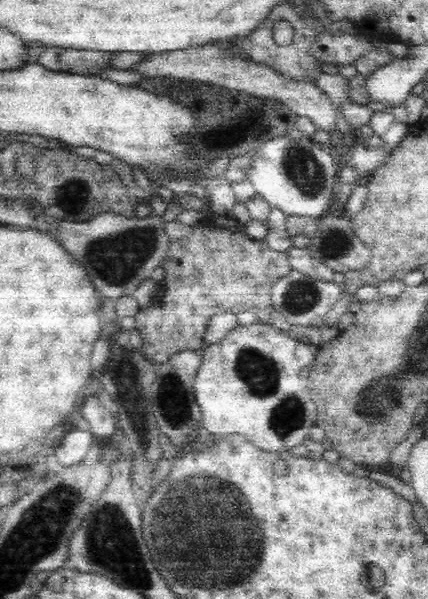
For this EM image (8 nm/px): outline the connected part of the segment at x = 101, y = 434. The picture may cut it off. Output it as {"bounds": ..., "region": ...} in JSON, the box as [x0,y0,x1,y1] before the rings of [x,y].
{"bounds":[78,395,118,438],"region":[[[96,395],[86,398],[78,415],[85,417],[90,423],[90,432],[94,438],[111,438],[116,434],[118,426],[116,415],[106,409],[100,401],[98,402]]]}

